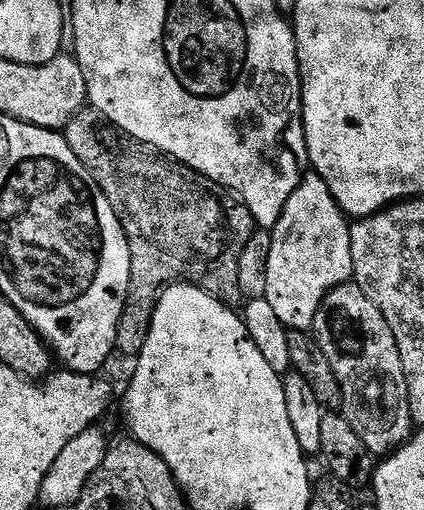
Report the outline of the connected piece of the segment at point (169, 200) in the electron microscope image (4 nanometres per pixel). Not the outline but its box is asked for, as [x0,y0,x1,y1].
[62,108,257,356]

